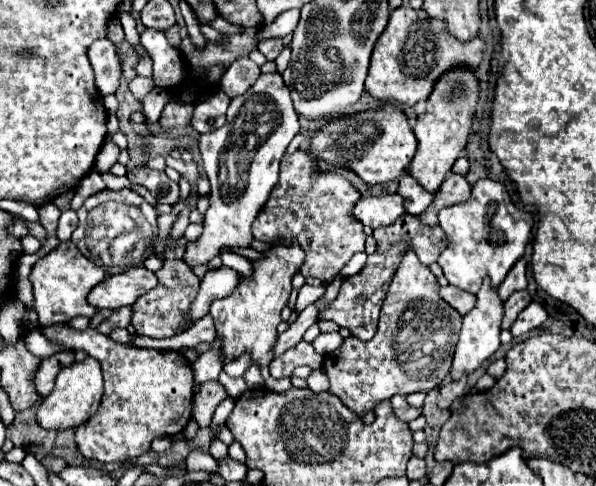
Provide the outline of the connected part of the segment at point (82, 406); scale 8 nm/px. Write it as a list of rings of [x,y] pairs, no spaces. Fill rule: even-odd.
[[[88,356],[84,362],[74,362],[72,366],[64,368],[56,376],[54,390],[38,406],[36,422],[44,430],[58,430],[60,432],[60,430],[76,428],[76,426],[88,422],[94,416],[94,412],[98,410],[100,398],[102,398],[102,370],[100,370],[100,362],[96,358]]]

